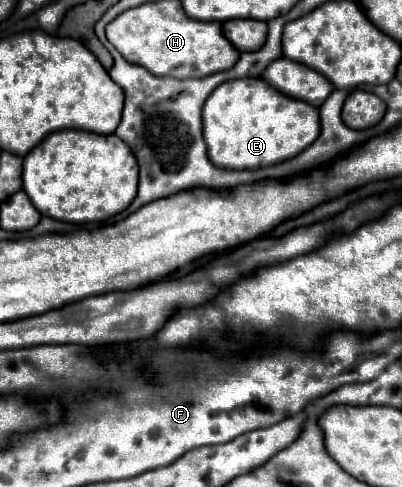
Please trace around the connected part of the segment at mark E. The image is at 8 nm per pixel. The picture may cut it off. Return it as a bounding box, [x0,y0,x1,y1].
[202,77,320,169]

